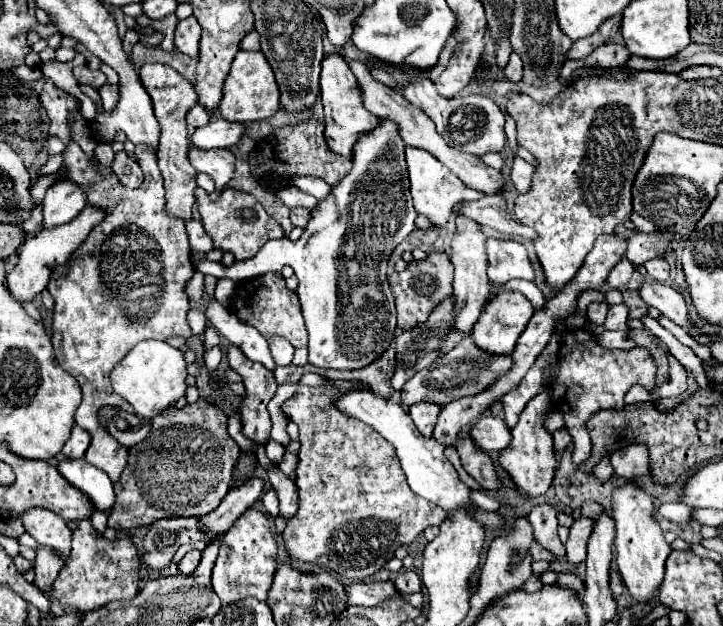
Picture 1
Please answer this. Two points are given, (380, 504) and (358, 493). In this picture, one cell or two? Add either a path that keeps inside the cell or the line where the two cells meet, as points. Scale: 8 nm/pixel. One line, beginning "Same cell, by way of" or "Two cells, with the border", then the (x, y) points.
Same cell, by way of (369, 510)

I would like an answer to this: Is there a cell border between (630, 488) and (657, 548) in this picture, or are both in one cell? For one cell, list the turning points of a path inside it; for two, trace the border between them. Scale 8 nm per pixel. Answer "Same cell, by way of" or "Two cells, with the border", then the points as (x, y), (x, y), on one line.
Same cell, by way of (625, 513), (640, 543)

